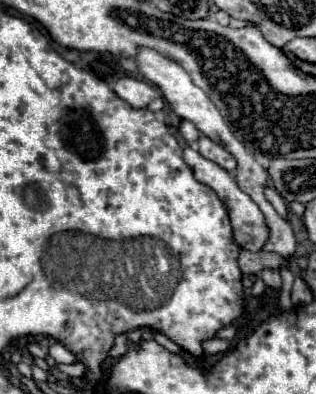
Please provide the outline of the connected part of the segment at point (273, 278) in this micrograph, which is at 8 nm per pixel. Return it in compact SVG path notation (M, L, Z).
M264 269L264 271L260 273L260 277L262 277L262 281L264 281L268 287L280 289L280 273L278 273L276 269Z

